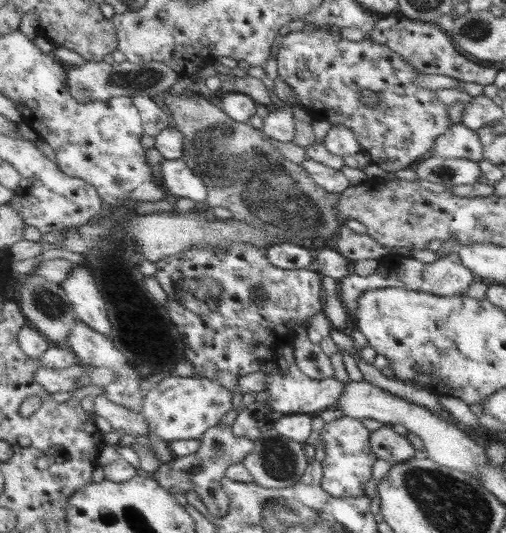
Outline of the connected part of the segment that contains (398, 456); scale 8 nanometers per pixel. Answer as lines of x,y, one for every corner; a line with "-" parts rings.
382,426
373,432
373,452
391,465
400,464
418,456
418,448
406,435
390,426

